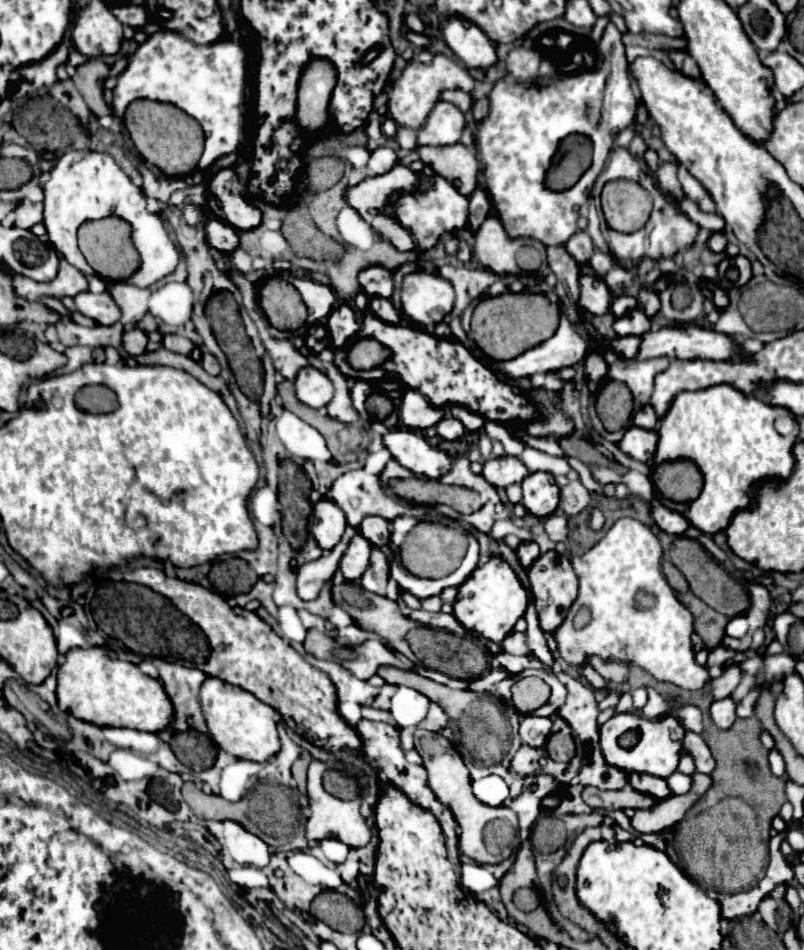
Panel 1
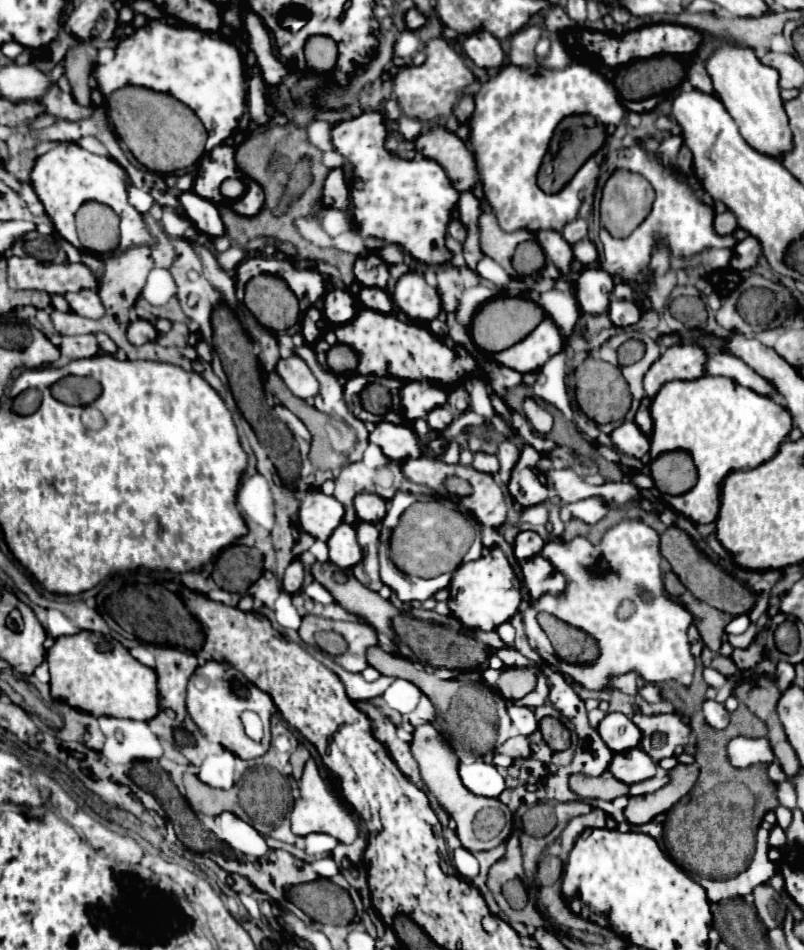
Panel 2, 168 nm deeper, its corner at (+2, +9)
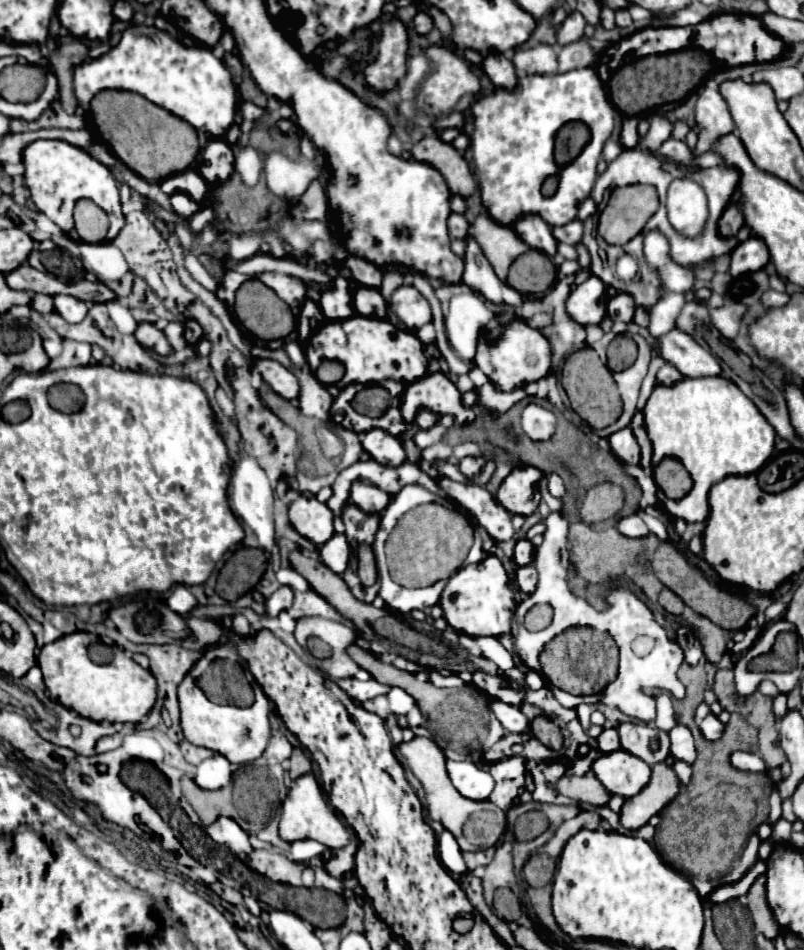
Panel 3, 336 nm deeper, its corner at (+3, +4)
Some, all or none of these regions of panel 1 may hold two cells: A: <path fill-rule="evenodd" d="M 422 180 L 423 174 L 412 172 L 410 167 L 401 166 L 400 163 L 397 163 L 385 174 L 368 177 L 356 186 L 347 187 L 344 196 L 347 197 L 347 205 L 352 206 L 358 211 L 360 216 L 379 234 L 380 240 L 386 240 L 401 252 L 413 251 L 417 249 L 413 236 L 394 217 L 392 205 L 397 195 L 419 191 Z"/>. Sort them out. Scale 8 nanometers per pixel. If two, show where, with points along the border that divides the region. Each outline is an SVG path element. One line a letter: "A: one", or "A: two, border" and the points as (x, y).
A: one

